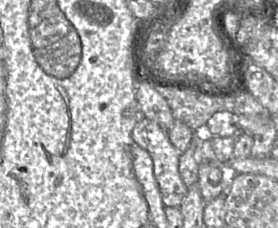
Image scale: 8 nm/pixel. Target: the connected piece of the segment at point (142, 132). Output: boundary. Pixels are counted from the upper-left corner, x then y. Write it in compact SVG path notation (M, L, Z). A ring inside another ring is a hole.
M148 118L139 121L132 130L132 139L148 151L153 160L153 171L165 207L178 207L188 187L179 173L181 153L169 139L169 131Z

